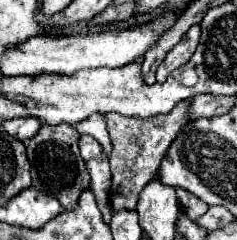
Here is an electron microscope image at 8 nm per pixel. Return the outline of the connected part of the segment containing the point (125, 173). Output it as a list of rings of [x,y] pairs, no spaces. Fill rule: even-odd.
[[[185,99],[185,103],[177,103],[177,107],[173,107],[173,111],[169,111],[169,115],[153,115],[153,117],[145,117],[145,119],[107,113],[107,129],[109,129],[111,141],[113,141],[113,153],[111,153],[111,173],[113,173],[111,207],[113,209],[119,211],[119,209],[137,207],[139,193],[157,173],[161,155],[165,155],[171,141],[189,123],[191,103],[193,103],[193,99]]]

